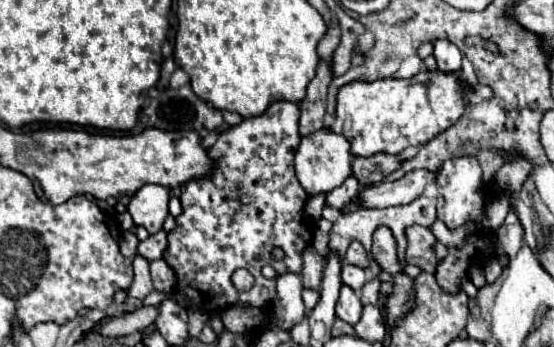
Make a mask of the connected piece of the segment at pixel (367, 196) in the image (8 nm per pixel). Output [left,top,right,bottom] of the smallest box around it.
[360,170,438,208]

